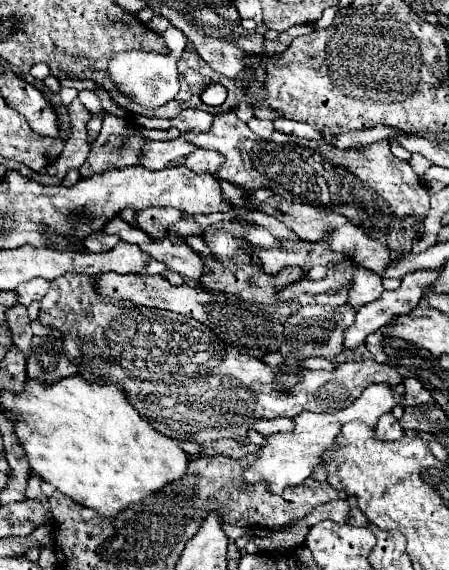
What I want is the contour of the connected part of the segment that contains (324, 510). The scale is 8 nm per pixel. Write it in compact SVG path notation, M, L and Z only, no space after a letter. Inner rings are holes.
M332 501L332 503L326 503L326 505L320 505L316 507L312 513L308 513L304 517L304 523L306 527L312 527L324 519L332 519L336 523L346 523L348 519L348 503L346 501Z

